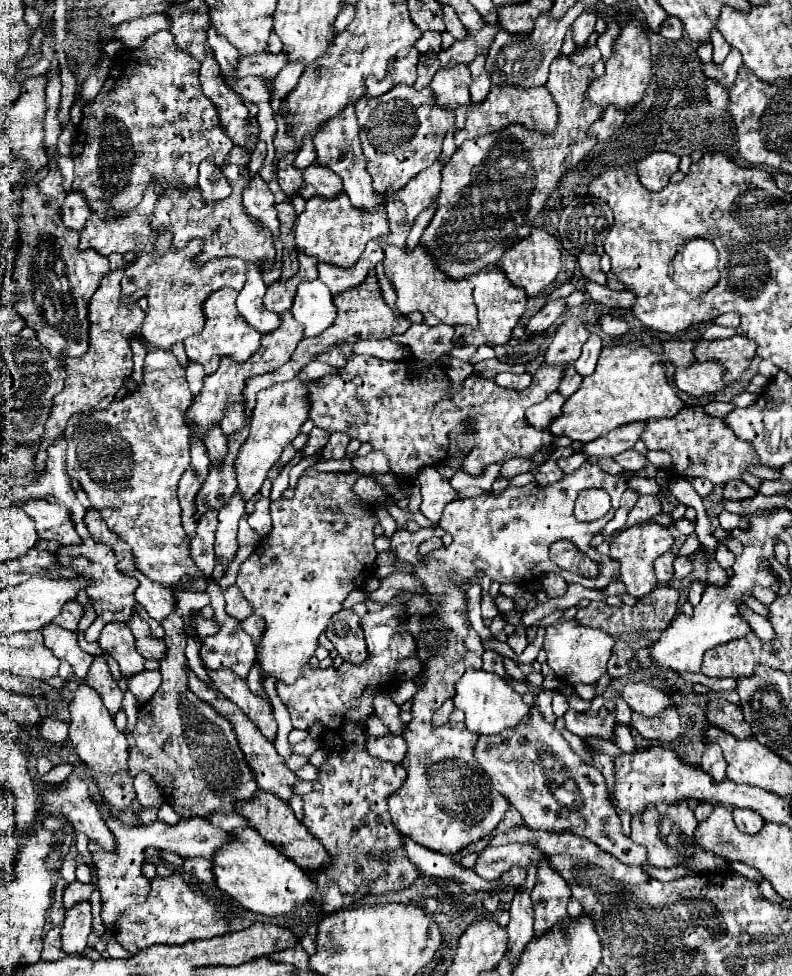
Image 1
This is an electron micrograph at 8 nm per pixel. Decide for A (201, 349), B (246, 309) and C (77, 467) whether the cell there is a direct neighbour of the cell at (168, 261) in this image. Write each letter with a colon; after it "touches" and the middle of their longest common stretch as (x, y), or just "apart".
A: touches (203, 309)
B: touches (246, 276)
C: touches (159, 349)

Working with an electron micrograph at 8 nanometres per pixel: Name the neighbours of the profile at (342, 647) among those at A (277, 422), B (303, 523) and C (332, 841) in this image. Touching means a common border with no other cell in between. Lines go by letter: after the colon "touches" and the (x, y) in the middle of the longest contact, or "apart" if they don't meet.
A: apart
B: touches (327, 623)
C: touches (366, 647)

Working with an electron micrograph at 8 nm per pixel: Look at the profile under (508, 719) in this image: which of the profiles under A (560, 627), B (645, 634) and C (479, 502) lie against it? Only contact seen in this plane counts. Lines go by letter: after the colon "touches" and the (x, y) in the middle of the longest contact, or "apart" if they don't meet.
A: apart
B: apart
C: touches (459, 679)

